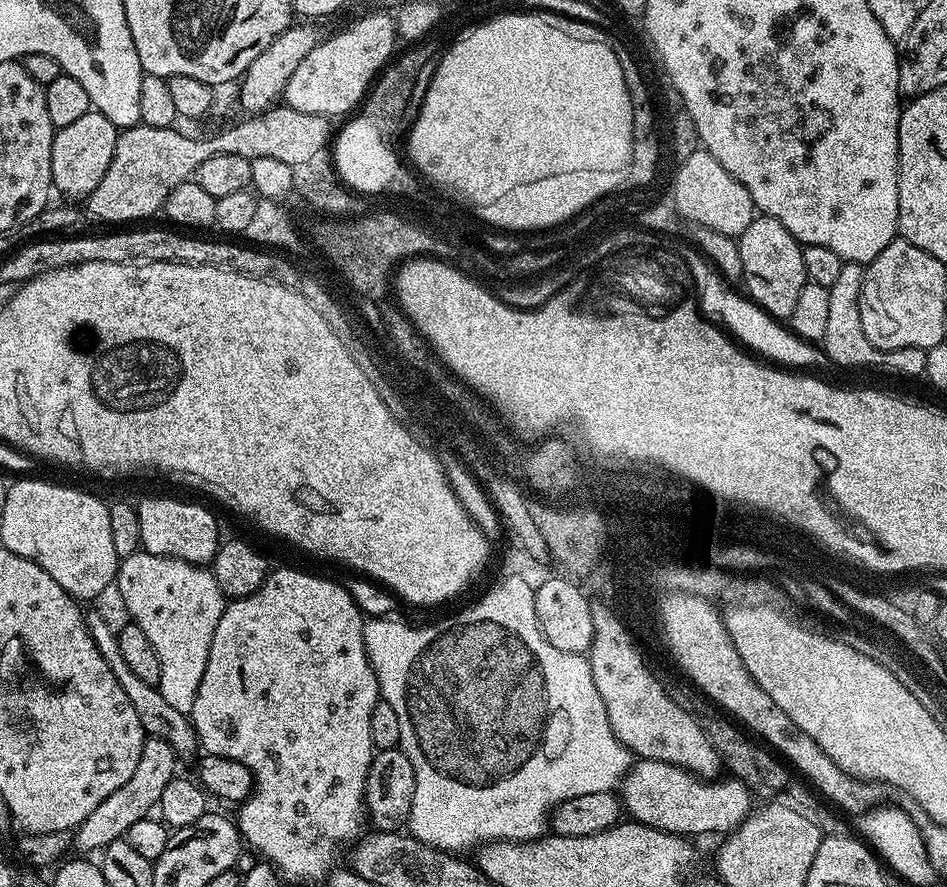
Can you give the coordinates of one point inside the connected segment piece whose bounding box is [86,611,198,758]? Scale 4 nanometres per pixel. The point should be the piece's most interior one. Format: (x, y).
(158, 718)

